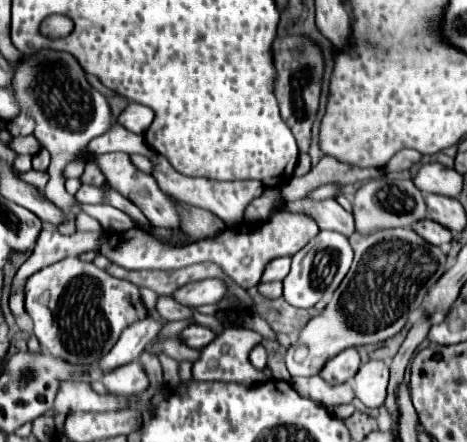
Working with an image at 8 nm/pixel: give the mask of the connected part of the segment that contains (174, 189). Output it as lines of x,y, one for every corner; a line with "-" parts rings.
153,154
151,156
151,162
153,162
153,178
157,180
159,188
173,196
173,198
179,198
183,202
189,202
193,206
201,206
201,208
207,208
207,210
215,210
215,214
227,222
227,224
239,224
244,218
244,212
247,208
247,204
251,200
261,196
264,191
264,186
257,180
237,180
237,182
213,182
213,180
205,180
205,178
187,178
179,172
175,172
171,168
171,164
161,156
161,154

